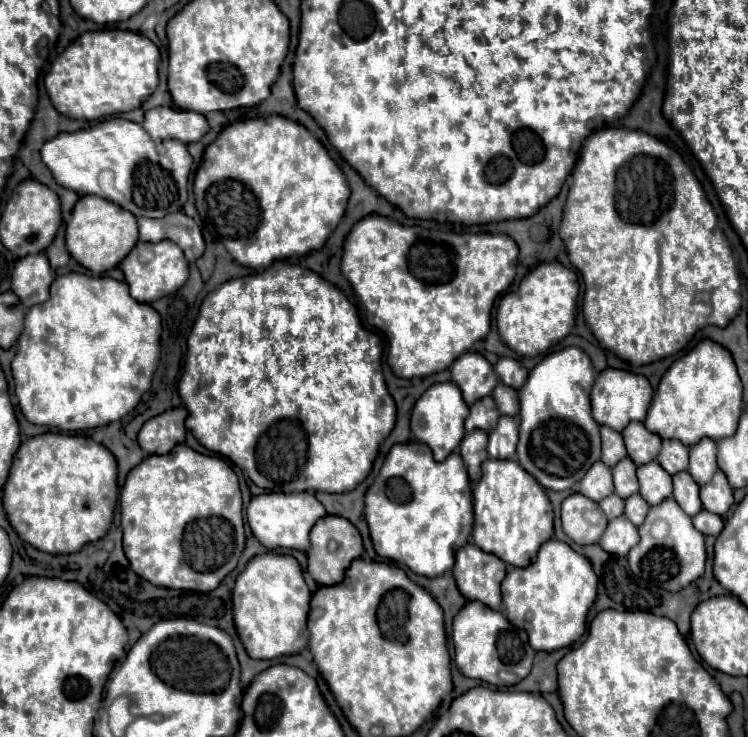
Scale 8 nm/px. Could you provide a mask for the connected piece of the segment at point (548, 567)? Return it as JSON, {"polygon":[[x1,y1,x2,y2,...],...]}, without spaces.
{"polygon":[[552,538,540,546,536,562,532,562,526,568,510,568,508,570,508,574,502,582,504,614,508,616,508,622,514,628,528,632,530,644,534,650,554,652,554,650,574,644,586,632,586,616,588,616,590,606,596,600,598,583,599,578,595,574,592,564,588,564,588,560,582,554,574,552,568,544]]}

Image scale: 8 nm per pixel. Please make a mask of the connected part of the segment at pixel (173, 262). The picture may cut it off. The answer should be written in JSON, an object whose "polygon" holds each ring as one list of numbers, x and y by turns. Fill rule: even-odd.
{"polygon":[[162,240,158,244,138,242,134,246,134,250,124,258,120,268,122,268,126,284,130,288,130,296,142,304,150,304,168,294,174,294,176,290,180,290,184,286,184,282,188,278,188,262,184,258,184,252,170,240]]}

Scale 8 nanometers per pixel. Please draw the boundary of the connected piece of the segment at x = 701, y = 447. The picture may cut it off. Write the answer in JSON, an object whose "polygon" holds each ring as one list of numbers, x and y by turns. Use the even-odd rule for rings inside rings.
{"polygon":[[702,438,698,444,690,448,690,476,696,480,698,486,708,484,714,472,718,470,716,464,716,442,710,438]]}

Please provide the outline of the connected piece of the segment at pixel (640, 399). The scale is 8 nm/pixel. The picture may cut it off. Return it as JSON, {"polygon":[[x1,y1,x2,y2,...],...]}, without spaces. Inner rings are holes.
{"polygon":[[608,368,596,378,596,384,592,388,592,416,598,424,610,426,616,432,622,432,626,428,626,424,632,420,644,422,646,412,652,402,652,394,654,392,644,376,638,376,638,374,632,374,626,370]]}

